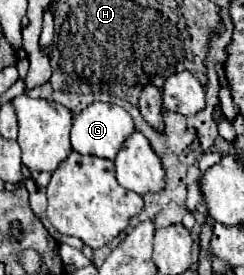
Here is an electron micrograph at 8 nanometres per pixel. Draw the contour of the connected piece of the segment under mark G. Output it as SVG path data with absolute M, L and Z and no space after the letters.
M92 103L80 115L74 117L72 131L70 131L70 143L72 143L72 149L80 155L96 155L104 159L114 159L120 151L122 141L134 129L136 129L134 121L126 109L118 105L110 105L110 103Z

